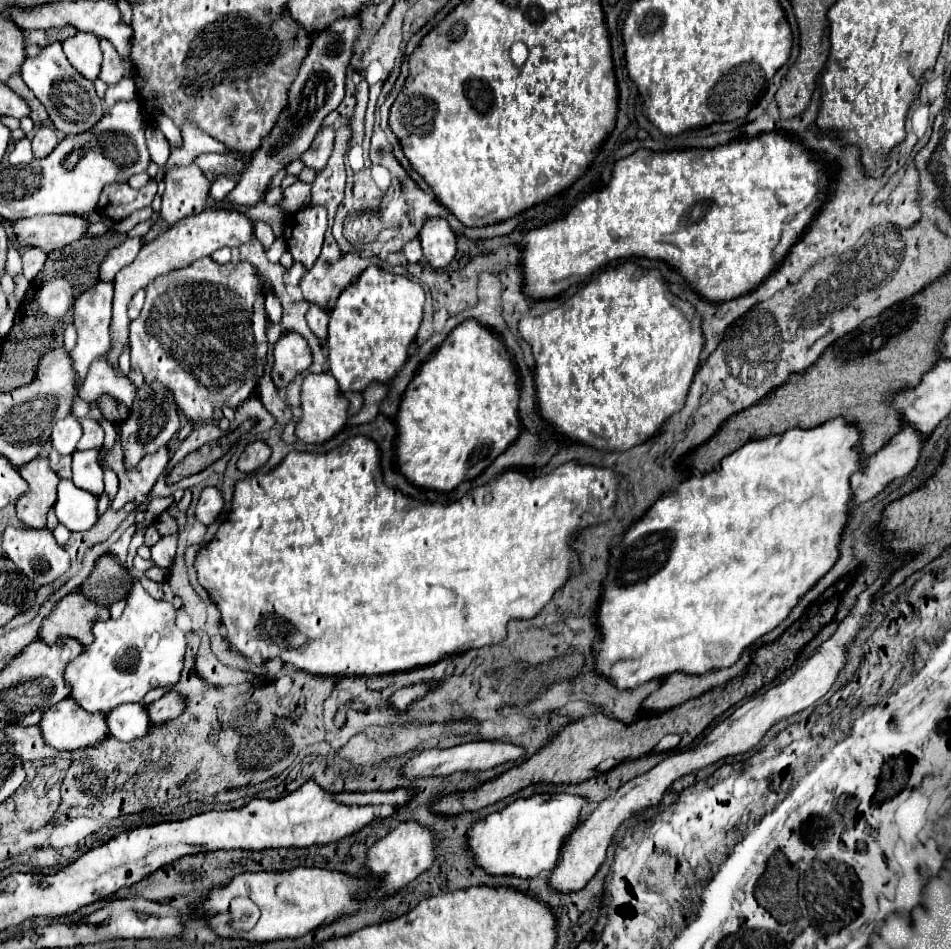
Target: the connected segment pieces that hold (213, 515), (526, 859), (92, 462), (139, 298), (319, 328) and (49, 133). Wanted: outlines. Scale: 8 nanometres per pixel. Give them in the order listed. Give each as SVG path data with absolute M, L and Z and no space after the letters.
M206 488L196 506L196 518L202 524L212 524L224 512L224 498L218 488Z
M534 794L530 798L518 798L508 804L504 810L486 816L484 820L476 822L468 832L468 846L476 856L476 864L486 868L488 874L514 874L520 878L532 878L556 868L560 860L560 852L570 838L570 834L584 822L582 810L590 806L590 802L582 796L572 794Z
M100 448L76 452L72 456L72 482L92 494L104 492L104 482L102 482L102 466L100 466Z
M144 290L136 292L136 296L132 298L132 302L130 302L130 306L128 306L128 318L130 318L130 320L134 320L134 318L140 314L142 304L144 304Z
M310 306L310 310L306 312L306 320L308 320L310 330L320 338L320 342L326 342L330 314L324 308L320 308L320 306Z
M40 126L32 138L32 152L34 152L34 158L44 158L48 156L56 146L58 146L58 136L52 128L48 126Z

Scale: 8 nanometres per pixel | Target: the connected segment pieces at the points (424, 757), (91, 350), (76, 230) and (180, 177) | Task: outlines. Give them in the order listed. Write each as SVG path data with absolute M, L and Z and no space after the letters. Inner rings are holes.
M474 740L474 742L466 742L454 748L446 748L446 750L426 750L418 756L414 756L406 766L404 766L404 776L406 778L422 778L422 776L446 776L458 770L468 770L468 772L484 772L484 770L492 770L500 764L506 762L514 762L520 764L526 760L526 748L522 746L514 746L508 742L488 742L488 740Z
M98 282L96 286L88 288L86 292L82 292L72 306L72 318L74 318L74 328L78 332L78 342L74 346L74 350L70 352L74 364L76 364L76 372L78 372L78 384L82 384L82 380L86 378L86 372L90 368L90 364L100 358L110 344L110 336L108 336L108 324L110 324L110 316L112 316L112 282Z
M34 216L28 220L18 220L14 222L14 232L20 240L20 244L36 246L44 252L52 252L58 248L64 248L76 240L80 240L90 222L84 216Z
M198 166L174 168L164 176L164 180L166 192L162 194L162 208L155 212L150 220L136 225L128 232L128 238L146 235L159 218L166 220L168 224L174 224L184 216L198 214L208 208L212 180L208 180Z

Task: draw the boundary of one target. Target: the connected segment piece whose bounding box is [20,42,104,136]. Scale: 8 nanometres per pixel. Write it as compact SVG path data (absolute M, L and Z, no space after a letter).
M52 42L36 58L28 58L22 64L20 76L26 82L26 86L34 92L34 96L44 104L56 130L64 132L66 136L78 136L90 130L104 116L104 106L102 106L102 100L96 96L94 82L84 80L84 76L80 76L70 66L70 62L62 52L60 42Z

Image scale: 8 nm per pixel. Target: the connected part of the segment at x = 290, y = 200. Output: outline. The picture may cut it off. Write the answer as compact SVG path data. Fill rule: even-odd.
M296 182L296 184L286 188L282 204L284 204L284 208L288 212L296 212L296 210L300 210L300 208L310 204L310 196L312 196L312 184Z

